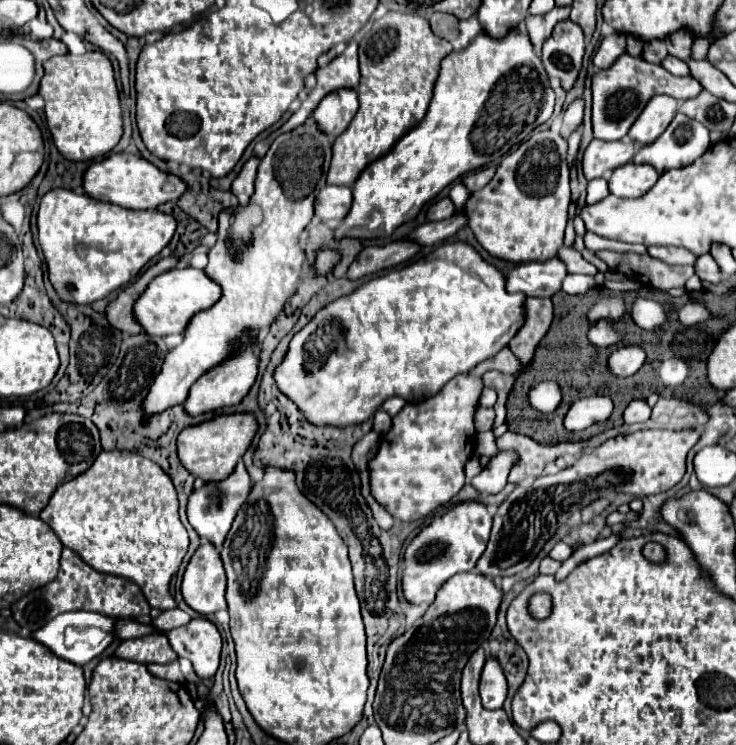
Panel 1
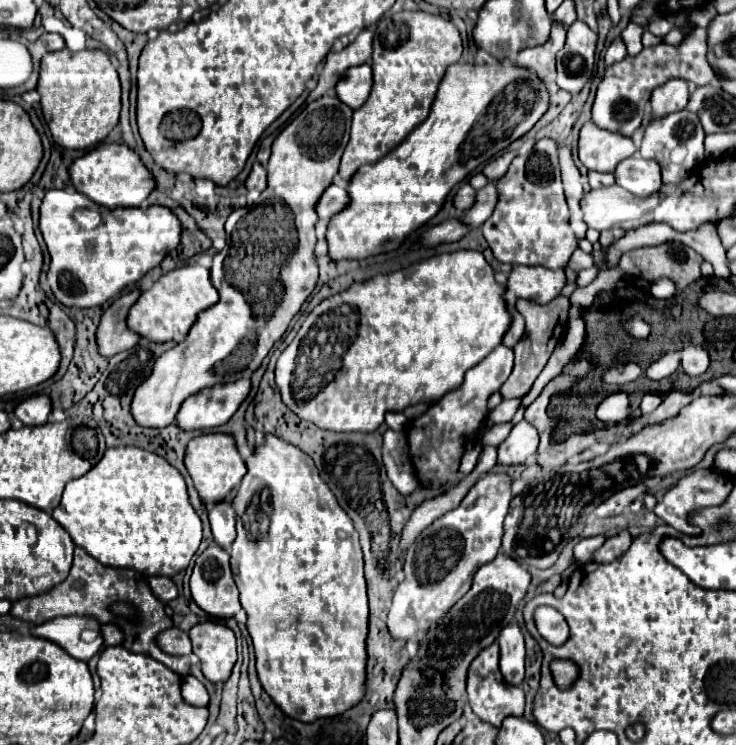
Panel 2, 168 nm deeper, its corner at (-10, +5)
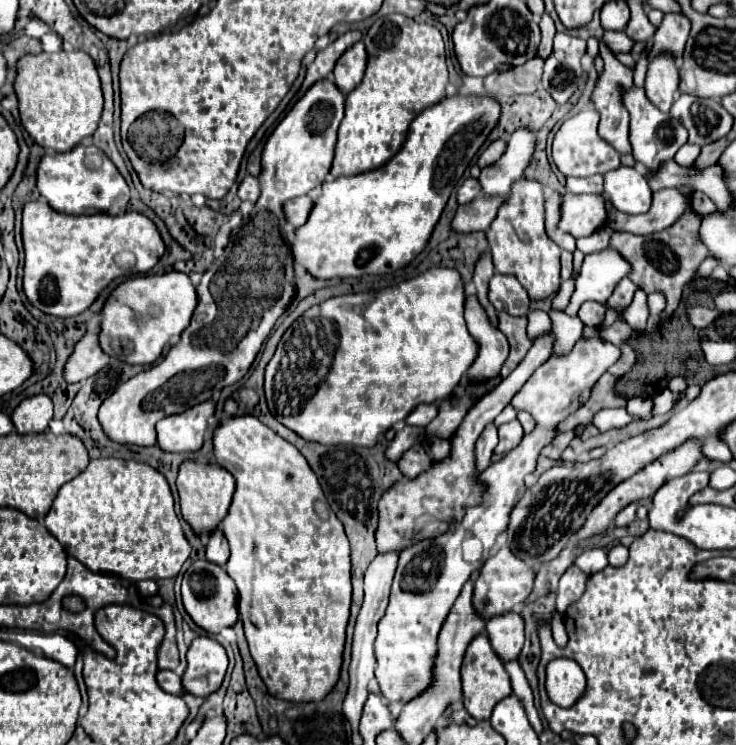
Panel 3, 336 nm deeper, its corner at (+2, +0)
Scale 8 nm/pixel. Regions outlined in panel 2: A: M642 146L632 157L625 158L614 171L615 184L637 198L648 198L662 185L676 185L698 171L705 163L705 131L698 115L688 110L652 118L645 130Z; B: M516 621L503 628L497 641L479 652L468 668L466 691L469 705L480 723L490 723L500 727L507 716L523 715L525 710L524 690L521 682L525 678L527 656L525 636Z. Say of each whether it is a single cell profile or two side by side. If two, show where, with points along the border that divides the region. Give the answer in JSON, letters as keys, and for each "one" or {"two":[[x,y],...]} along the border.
{"A":{"two":[[638,152],[647,159],[654,160],[657,163],[660,168],[660,178],[663,184]]},"B":{"two":[[497,641],[499,649],[498,664],[503,679],[514,685],[520,685]]}}

